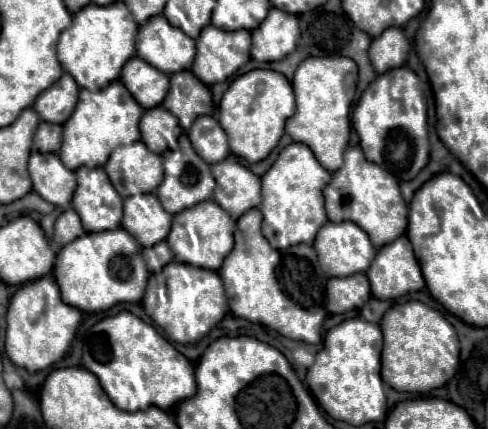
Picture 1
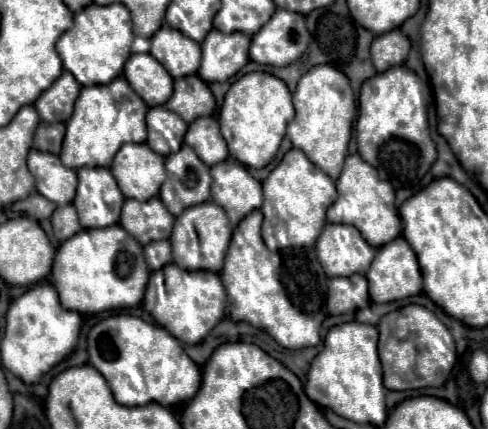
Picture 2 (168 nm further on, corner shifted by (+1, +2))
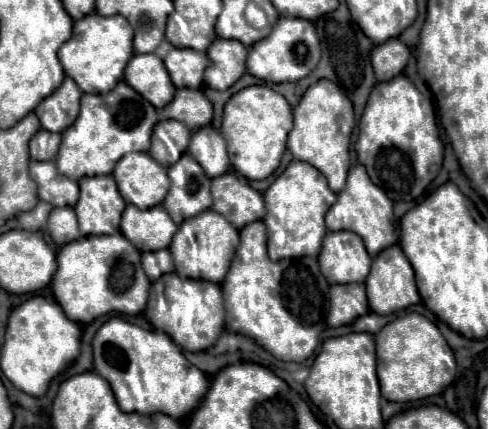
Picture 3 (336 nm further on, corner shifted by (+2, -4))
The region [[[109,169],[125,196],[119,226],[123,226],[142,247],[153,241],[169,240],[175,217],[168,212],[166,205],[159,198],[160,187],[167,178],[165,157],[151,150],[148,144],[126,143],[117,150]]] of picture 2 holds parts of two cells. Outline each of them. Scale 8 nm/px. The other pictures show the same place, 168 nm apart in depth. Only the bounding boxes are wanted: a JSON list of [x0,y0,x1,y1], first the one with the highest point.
[[109,143,167,202],[119,197,174,247]]

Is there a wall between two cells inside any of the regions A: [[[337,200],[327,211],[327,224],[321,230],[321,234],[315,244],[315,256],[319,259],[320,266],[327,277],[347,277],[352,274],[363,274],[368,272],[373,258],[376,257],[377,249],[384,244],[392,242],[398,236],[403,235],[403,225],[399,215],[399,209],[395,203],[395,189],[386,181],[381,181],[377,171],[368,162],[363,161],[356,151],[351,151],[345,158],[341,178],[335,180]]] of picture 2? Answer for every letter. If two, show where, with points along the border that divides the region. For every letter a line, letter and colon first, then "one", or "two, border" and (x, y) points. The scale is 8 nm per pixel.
A: two, border (327, 223), (353, 225), (370, 245), (377, 248)

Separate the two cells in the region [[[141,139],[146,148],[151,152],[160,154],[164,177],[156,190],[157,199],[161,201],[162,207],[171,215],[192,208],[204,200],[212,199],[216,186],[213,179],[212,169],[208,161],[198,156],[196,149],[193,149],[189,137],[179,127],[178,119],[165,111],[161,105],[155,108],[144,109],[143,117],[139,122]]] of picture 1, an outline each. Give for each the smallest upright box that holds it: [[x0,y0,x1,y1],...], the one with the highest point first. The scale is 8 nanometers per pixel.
[[139,105,183,155],[156,132,216,215]]

